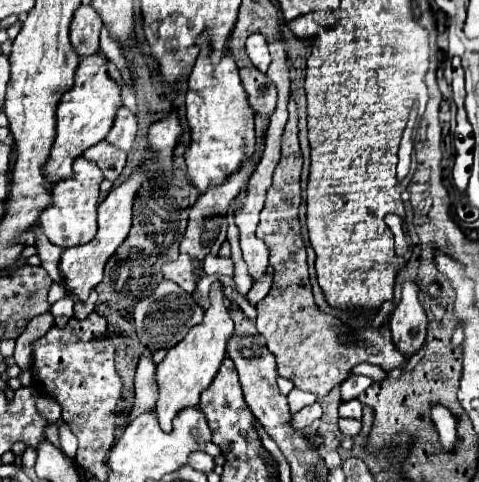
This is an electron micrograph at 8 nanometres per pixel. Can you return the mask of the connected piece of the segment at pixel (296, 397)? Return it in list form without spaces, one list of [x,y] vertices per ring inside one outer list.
[[[293,389],[293,391],[287,395],[287,403],[289,403],[291,413],[301,411],[305,405],[311,405],[311,403],[315,403],[315,401],[317,401],[315,395],[311,395],[311,393],[307,393],[307,391],[301,391],[301,389]]]

